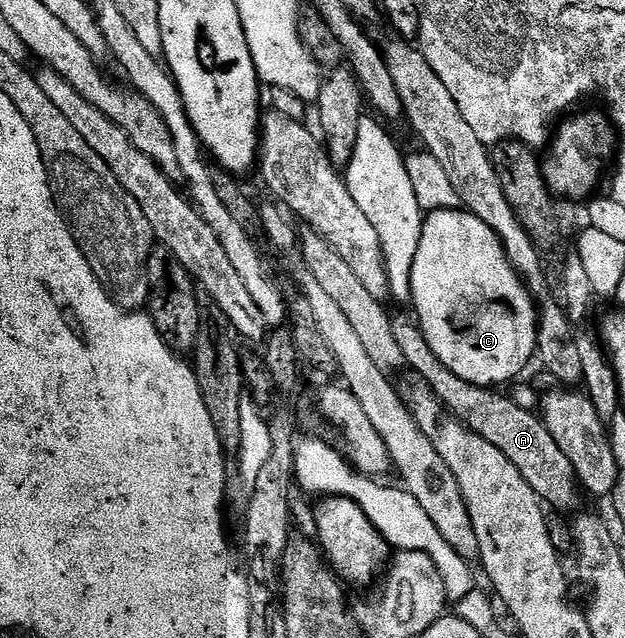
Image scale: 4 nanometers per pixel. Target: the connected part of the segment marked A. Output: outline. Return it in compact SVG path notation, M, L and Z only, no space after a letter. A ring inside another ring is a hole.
M394 315L391 321L395 342L399 342L405 364L414 372L411 372L412 375L425 381L427 387L440 398L450 416L457 417L475 434L479 434L479 438L487 438L491 446L497 447L519 470L519 474L523 475L544 505L561 512L573 509L579 502L574 467L567 454L559 450L559 442L551 438L551 430L547 430L540 415L536 411L528 412L511 397L504 396L501 393L504 391L484 388L459 378L459 374L451 374L451 370L447 370L447 366L435 358L435 350L427 346L427 338L422 334L418 321L412 315L409 316Z

